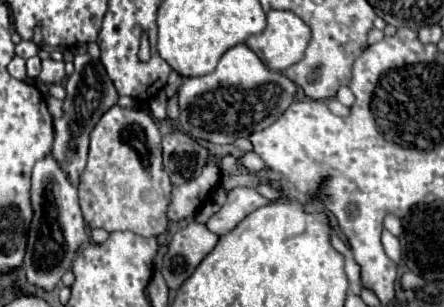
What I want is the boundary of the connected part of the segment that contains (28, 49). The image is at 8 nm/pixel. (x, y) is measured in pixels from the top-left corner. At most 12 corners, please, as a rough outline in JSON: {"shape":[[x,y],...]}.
{"shape":[[34,42],[16,44],[16,56],[28,60],[38,54]]}

